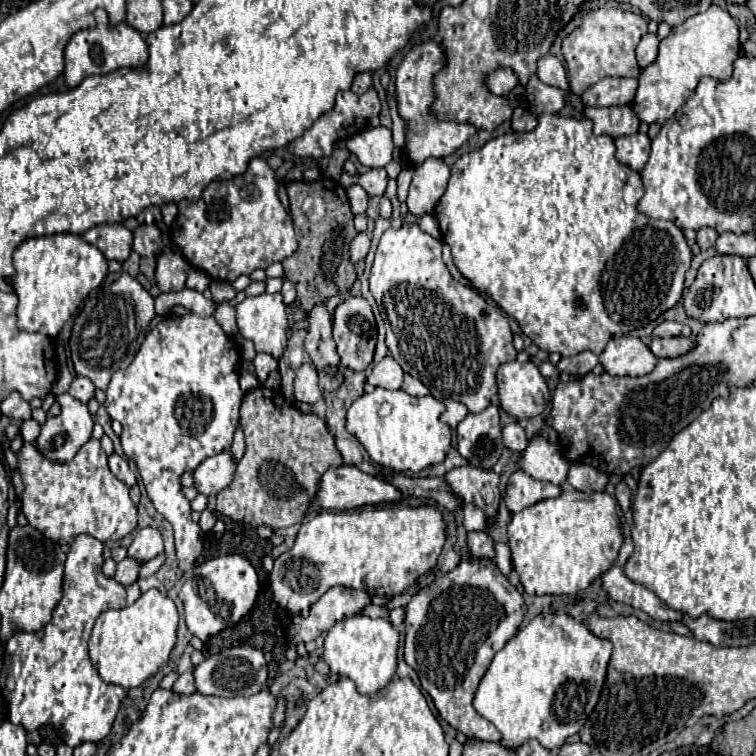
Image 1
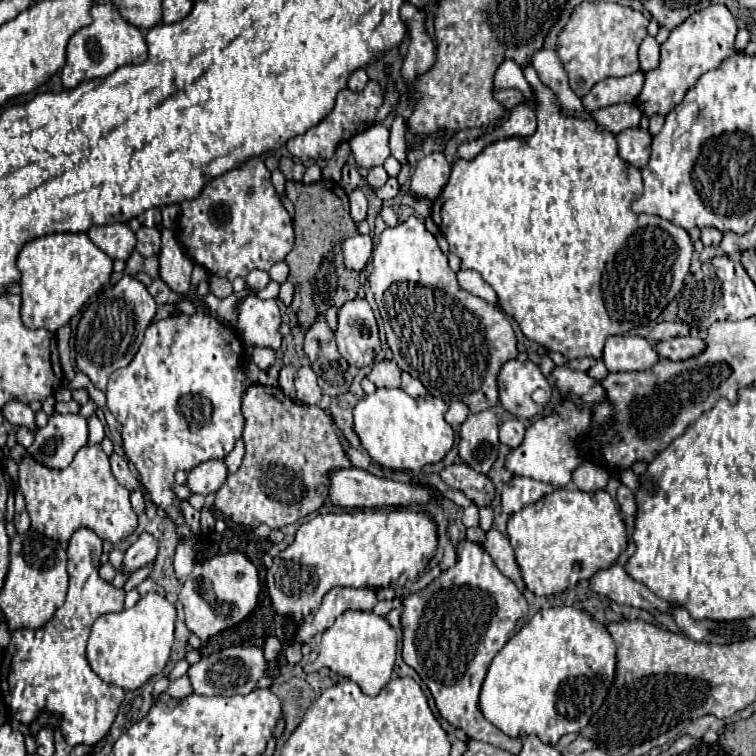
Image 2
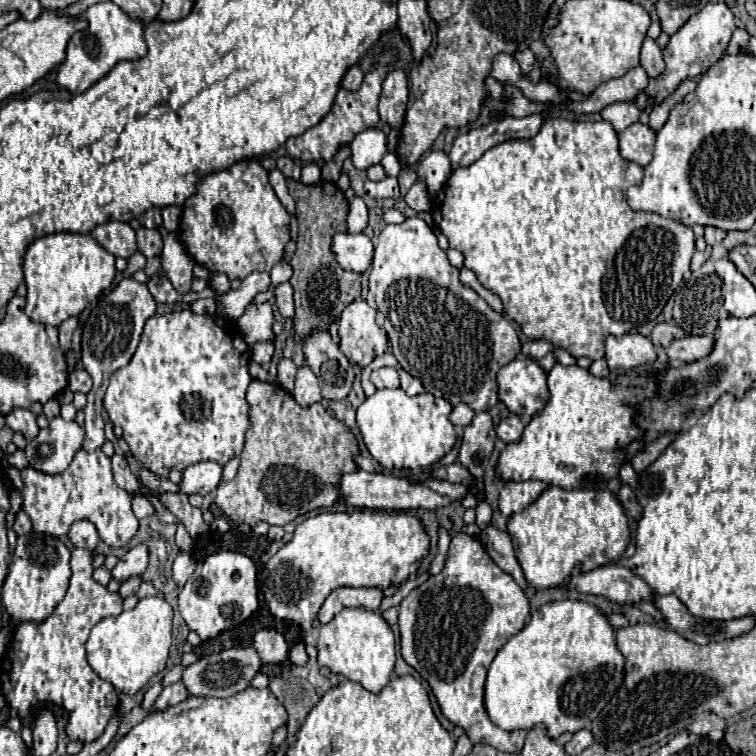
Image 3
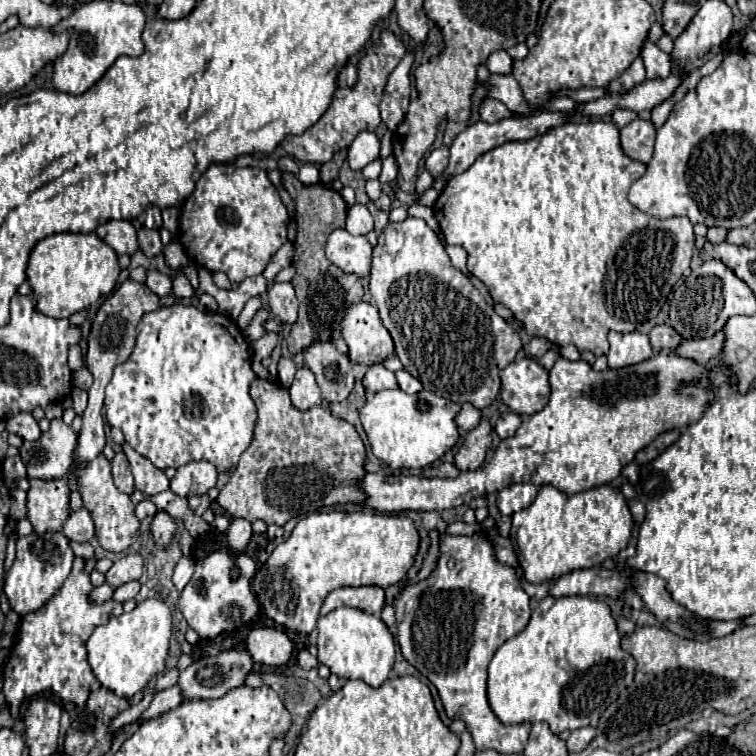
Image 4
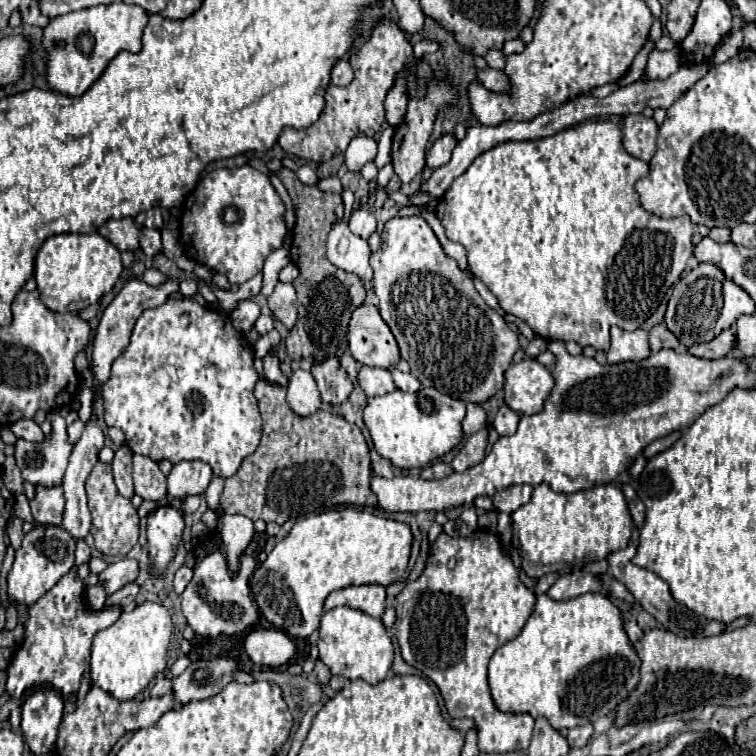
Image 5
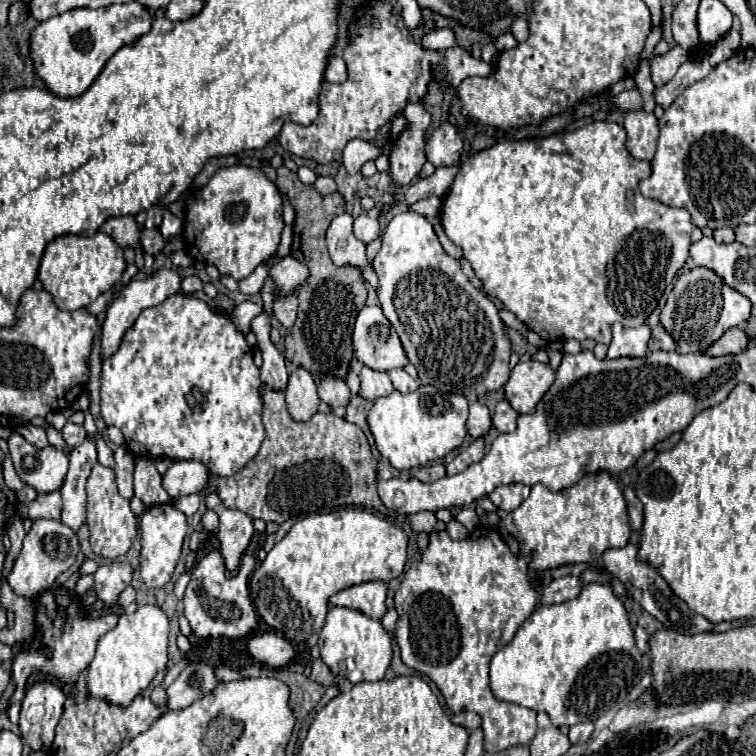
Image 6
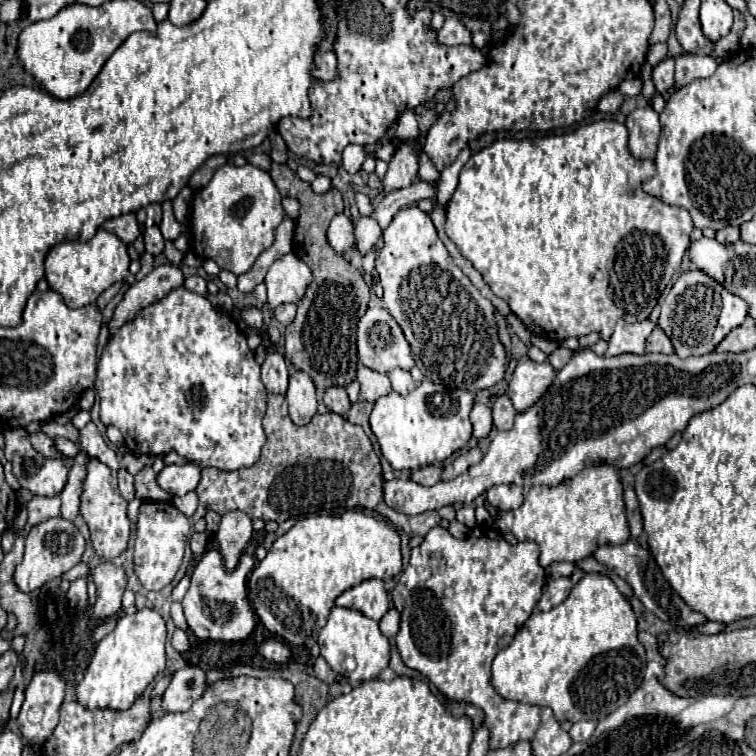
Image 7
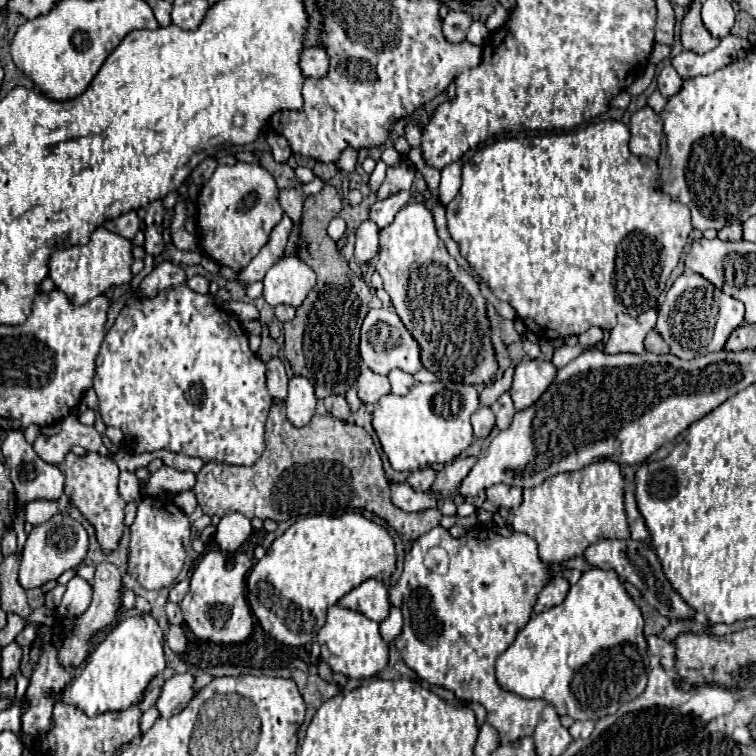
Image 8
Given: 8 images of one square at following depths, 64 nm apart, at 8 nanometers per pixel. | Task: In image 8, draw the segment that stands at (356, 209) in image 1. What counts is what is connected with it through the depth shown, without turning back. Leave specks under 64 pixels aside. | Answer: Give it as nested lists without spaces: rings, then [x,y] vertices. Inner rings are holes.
[[[366,220],[356,230],[356,250],[354,260],[358,264],[368,264],[378,252],[378,226],[372,220]]]

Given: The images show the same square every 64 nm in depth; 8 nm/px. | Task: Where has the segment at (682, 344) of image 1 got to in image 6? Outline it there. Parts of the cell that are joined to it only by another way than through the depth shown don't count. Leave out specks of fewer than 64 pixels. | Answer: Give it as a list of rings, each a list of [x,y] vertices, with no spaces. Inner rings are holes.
[[[744,326],[738,328],[730,328],[730,332],[726,332],[726,336],[722,336],[722,340],[718,340],[718,344],[712,344],[704,354],[708,356],[722,356],[722,354],[740,354],[746,350],[746,346],[752,342],[752,338],[746,334]]]

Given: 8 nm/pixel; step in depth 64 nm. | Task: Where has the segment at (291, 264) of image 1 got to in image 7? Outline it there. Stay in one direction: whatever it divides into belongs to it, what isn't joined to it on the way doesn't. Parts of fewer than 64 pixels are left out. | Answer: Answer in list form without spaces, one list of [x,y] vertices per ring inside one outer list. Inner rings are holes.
[[[272,162],[270,176],[282,196],[292,196],[300,202],[300,216],[294,232],[294,254],[304,260],[314,274],[314,282],[298,302],[294,322],[286,326],[286,358],[296,366],[296,370],[304,370],[314,380],[318,394],[322,394],[330,386],[346,386],[356,378],[356,324],[368,308],[370,288],[362,274],[332,250],[326,238],[330,220],[344,210],[342,194],[336,188],[330,188],[326,194],[312,192],[310,184],[300,180],[286,164]]]

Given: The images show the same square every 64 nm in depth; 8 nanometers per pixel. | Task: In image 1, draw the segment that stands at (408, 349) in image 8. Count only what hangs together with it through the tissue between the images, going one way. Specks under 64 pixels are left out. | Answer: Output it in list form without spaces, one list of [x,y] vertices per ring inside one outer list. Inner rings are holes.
[[[348,296],[334,312],[334,340],[342,364],[360,372],[374,358],[376,322],[370,304],[362,296]]]

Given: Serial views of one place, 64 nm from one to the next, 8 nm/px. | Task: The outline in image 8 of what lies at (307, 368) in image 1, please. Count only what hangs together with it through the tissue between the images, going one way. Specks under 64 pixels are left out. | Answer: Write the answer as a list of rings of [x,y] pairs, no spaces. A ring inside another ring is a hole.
[[[304,376],[290,378],[288,384],[288,398],[286,398],[286,414],[288,422],[296,428],[310,422],[316,410],[316,396],[314,386]]]

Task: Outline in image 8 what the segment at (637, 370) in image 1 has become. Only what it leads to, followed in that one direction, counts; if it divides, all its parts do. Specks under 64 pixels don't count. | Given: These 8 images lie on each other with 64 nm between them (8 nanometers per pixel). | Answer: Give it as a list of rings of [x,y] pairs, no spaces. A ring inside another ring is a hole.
[[[648,308],[640,316],[632,318],[628,314],[618,316],[618,324],[610,330],[610,338],[606,342],[604,352],[606,354],[618,354],[618,352],[632,352],[642,354],[644,352],[644,336],[654,330],[658,316],[658,308]]]

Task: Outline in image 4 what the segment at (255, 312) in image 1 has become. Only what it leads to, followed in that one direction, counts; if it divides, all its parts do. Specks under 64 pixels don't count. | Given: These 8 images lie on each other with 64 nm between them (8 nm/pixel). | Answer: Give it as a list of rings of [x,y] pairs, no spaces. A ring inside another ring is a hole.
[[[260,310],[256,316],[254,316],[254,320],[250,322],[250,326],[248,326],[248,330],[244,332],[246,334],[246,340],[248,342],[254,342],[254,340],[258,340],[262,334],[264,334],[264,328],[262,328],[262,322],[268,318],[268,314],[264,312],[264,310]]]

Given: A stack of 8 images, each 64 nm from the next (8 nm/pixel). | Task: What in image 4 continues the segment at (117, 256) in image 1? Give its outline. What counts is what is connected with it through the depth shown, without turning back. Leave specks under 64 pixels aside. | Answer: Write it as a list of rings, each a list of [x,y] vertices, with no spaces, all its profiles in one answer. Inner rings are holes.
[[[108,220],[96,228],[96,234],[116,250],[116,254],[134,254],[138,250],[136,228],[128,220]]]

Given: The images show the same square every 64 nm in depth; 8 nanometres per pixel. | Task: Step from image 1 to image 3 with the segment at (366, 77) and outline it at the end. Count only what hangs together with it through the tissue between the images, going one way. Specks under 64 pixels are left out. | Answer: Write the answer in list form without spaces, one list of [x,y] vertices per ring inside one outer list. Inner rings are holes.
[[[350,66],[348,72],[342,78],[342,88],[346,88],[346,90],[358,90],[360,84],[362,84],[362,80],[364,80],[362,70],[358,66]]]

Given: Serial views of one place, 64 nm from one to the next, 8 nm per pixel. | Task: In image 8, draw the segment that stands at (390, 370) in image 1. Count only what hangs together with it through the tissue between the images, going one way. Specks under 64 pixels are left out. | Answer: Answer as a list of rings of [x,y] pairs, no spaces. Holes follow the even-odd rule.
[[[362,368],[356,380],[356,388],[358,388],[358,398],[362,400],[362,404],[376,404],[382,396],[390,394],[388,378],[372,372],[370,368]]]

